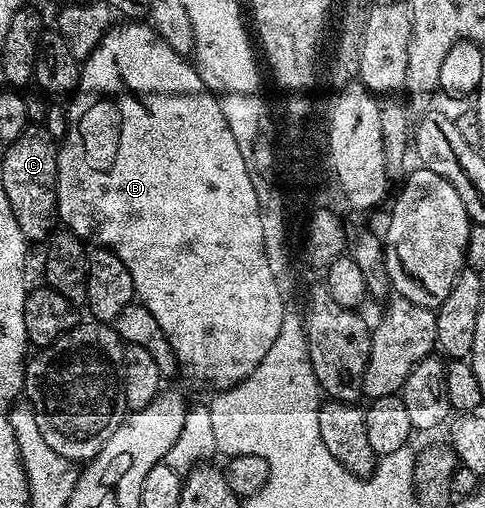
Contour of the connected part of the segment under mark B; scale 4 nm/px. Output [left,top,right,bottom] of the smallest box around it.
[55,22,285,389]

